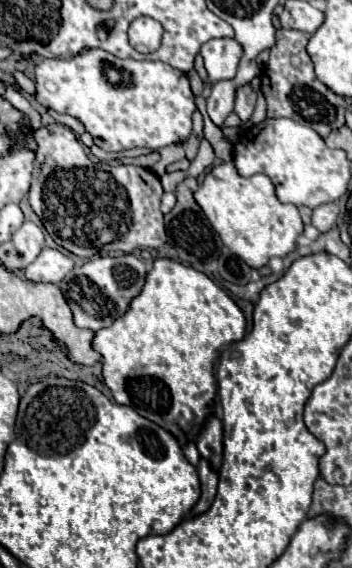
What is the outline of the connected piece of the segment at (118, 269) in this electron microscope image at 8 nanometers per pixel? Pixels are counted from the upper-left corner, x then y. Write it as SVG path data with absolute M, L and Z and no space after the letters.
M135 255L121 257L93 257L81 267L75 267L61 283L61 291L73 311L77 327L99 331L113 325L129 309L129 303L141 293L147 279L147 269Z

